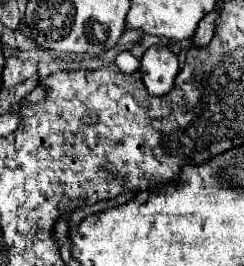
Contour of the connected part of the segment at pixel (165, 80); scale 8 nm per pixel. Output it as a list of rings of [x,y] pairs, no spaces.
[[[153,45],[141,57],[143,83],[153,95],[165,95],[173,87],[175,75],[179,71],[177,55],[165,45]]]

